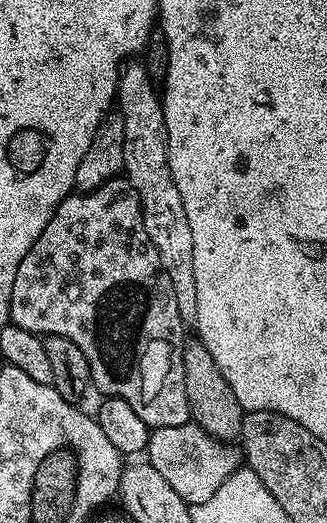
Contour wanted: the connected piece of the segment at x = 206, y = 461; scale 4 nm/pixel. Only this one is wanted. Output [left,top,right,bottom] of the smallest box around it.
[148,423,240,507]

